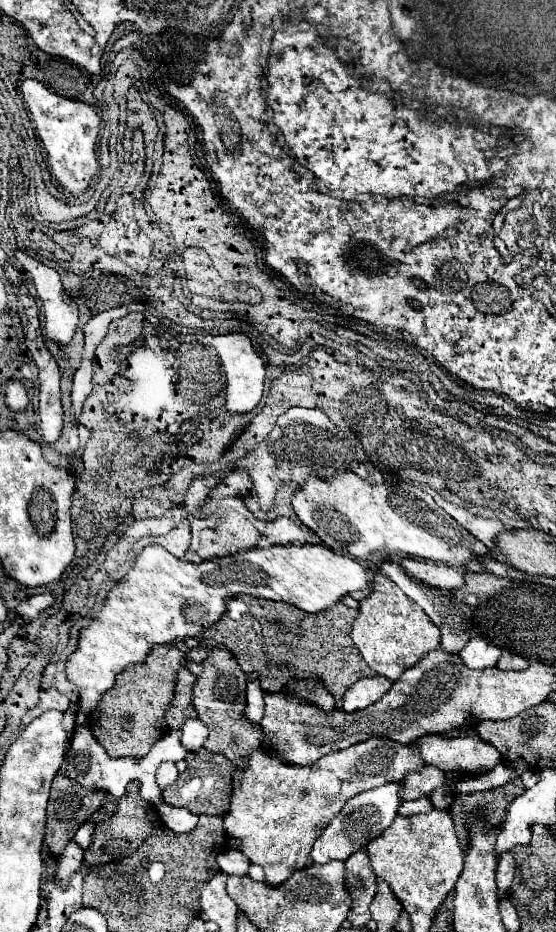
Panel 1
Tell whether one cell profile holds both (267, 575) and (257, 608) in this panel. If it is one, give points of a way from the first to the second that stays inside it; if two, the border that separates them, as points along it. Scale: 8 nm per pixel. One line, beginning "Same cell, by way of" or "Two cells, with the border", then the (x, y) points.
Two cells, with the border (219, 619), (225, 613), (227, 601), (231, 597), (239, 595), (252, 595), (261, 599), (285, 602), (299, 609)

